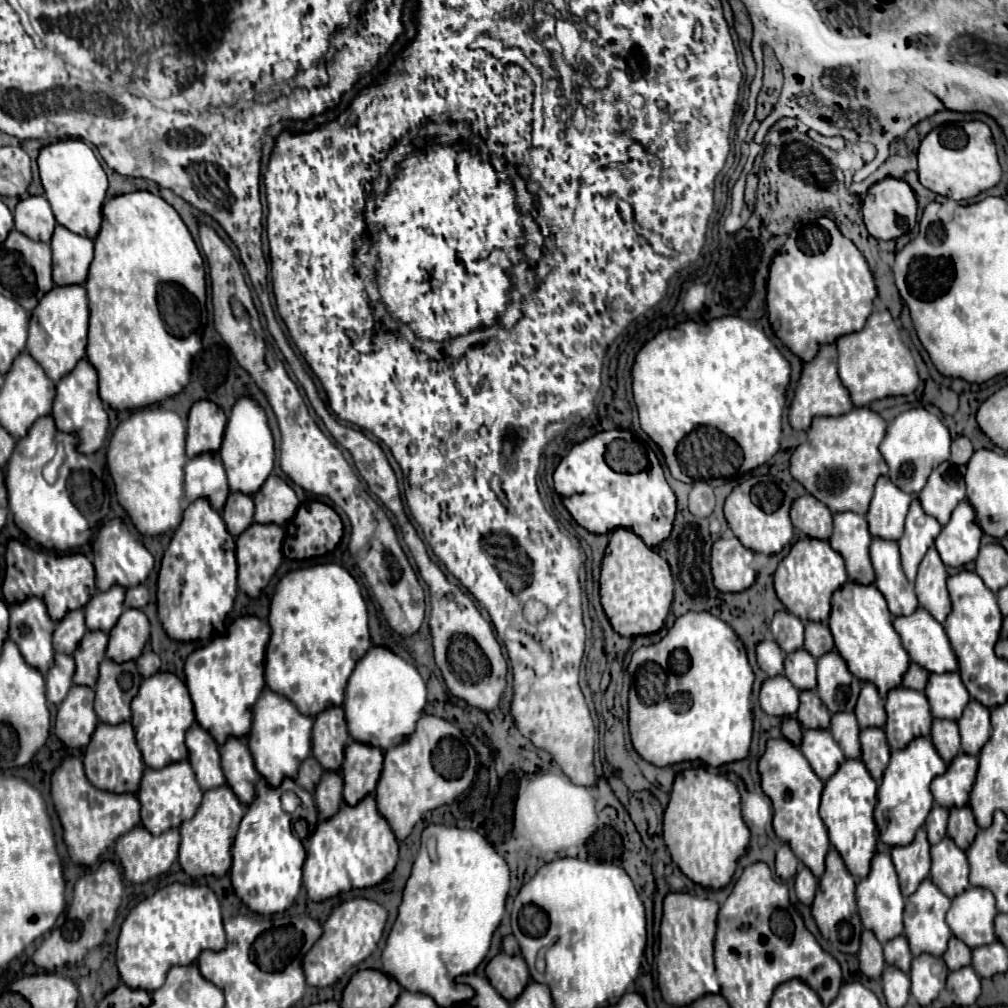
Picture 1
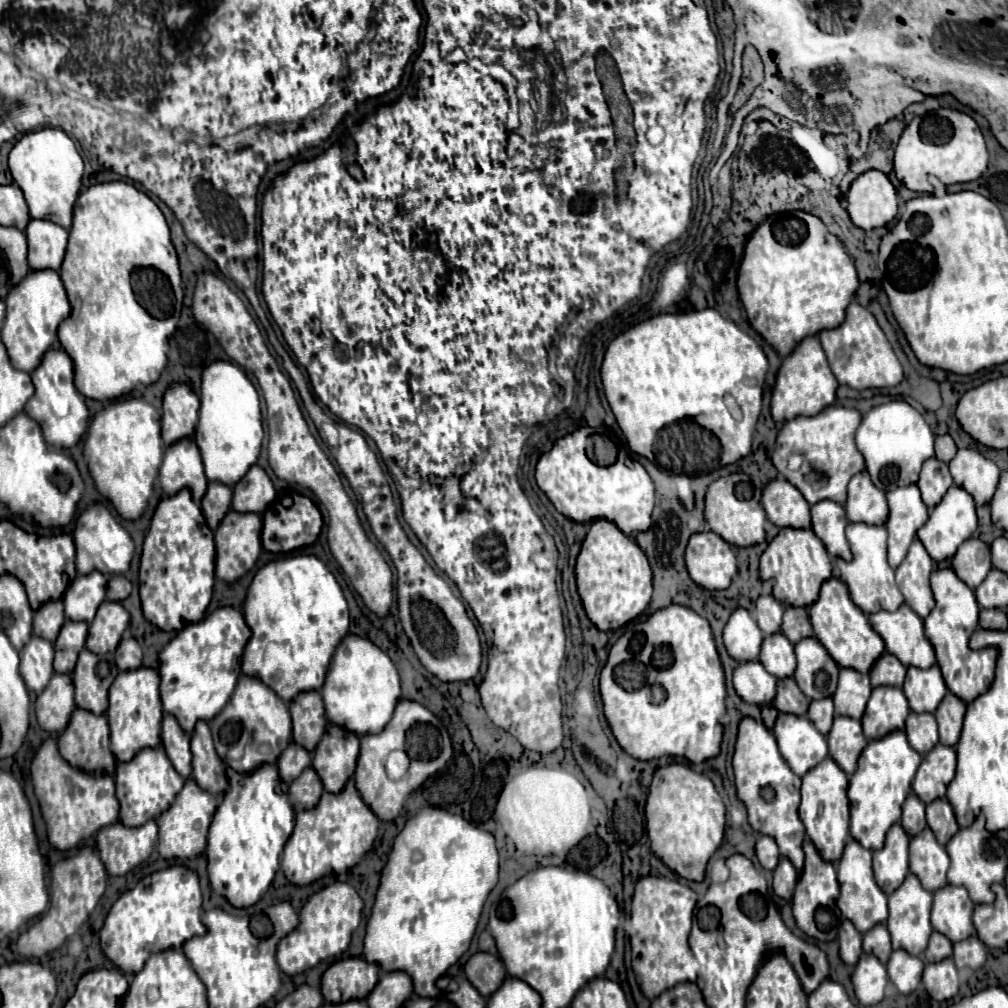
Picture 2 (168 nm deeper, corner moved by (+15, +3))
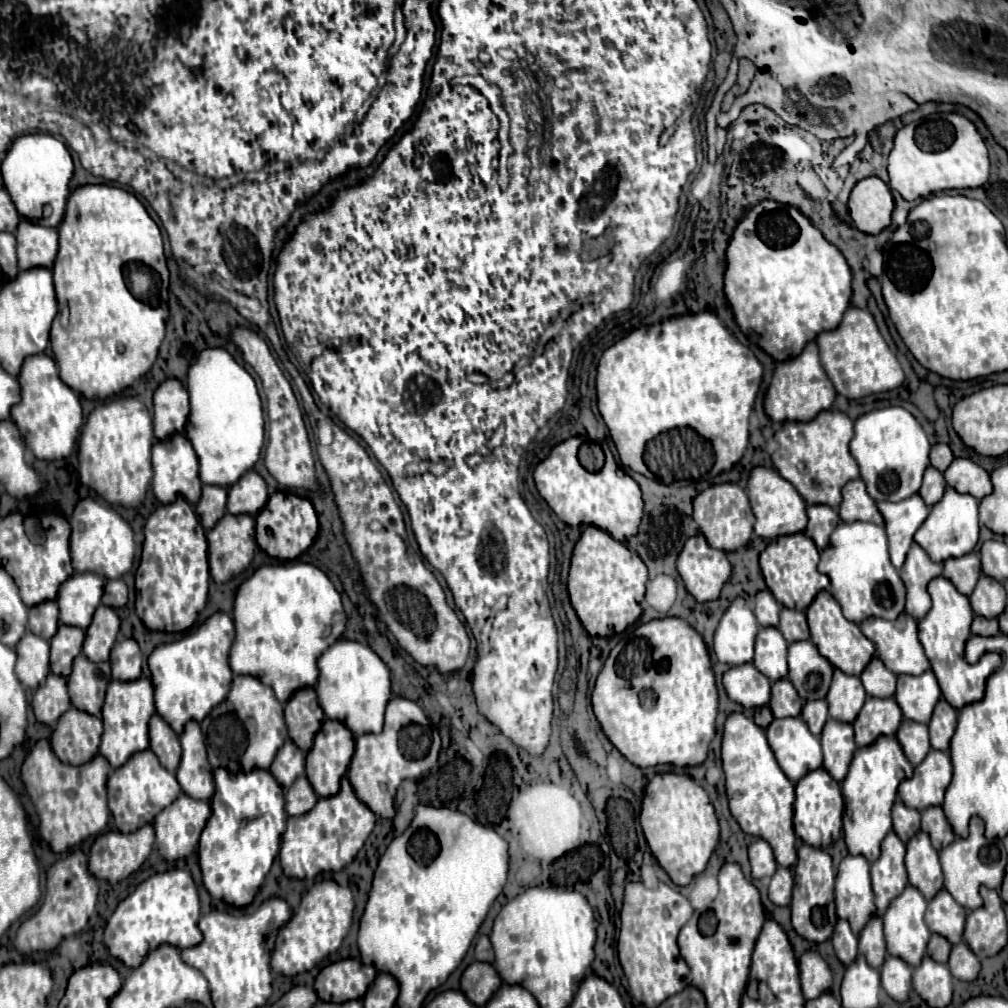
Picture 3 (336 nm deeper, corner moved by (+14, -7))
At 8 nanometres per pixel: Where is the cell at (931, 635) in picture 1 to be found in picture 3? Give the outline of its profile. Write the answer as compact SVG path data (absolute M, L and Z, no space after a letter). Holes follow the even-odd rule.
M903 612L893 622L883 618L865 618L865 622L861 622L861 632L875 644L877 656L889 670L893 670L893 674L923 674L929 668L929 660L925 658L917 638L917 622L909 614Z

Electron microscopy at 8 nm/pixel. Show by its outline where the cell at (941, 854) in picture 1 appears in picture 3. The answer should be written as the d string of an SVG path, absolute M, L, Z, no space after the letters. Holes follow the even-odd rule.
M919 830L907 842L905 868L909 874L909 884L917 886L927 900L931 900L943 888L943 872L937 850L933 850L929 836L923 830Z

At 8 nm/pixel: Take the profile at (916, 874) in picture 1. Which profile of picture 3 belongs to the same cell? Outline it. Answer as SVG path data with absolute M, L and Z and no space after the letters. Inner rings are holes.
M889 832L885 836L885 842L881 842L881 858L877 858L877 862L871 864L871 884L879 916L885 914L889 902L897 898L907 886L903 858L905 844L897 838L895 832Z

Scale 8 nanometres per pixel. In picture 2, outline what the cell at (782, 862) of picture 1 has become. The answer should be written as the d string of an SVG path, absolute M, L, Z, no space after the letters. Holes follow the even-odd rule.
M762 836L756 844L756 856L762 864L762 868L766 870L774 870L778 860L780 860L780 852L776 848L776 842L770 836Z

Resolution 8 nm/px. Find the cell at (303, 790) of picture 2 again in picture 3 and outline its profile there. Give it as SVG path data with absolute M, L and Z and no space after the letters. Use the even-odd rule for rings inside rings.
M305 776L297 778L293 786L285 794L285 810L289 816L299 816L309 812L317 802L317 794L313 792L309 780Z

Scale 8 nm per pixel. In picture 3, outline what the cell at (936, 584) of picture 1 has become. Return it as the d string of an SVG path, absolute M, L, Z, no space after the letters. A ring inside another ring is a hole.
M913 544L905 558L903 568L899 570L899 576L907 588L905 612L915 620L921 620L931 608L927 584L929 580L941 576L941 564L933 562L921 546Z

